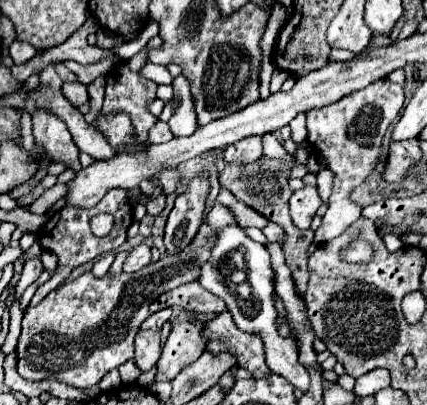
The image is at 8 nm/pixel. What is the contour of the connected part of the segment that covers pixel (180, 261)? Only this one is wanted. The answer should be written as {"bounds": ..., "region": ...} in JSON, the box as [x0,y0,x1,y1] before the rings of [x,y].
{"bounds":[17,203,235,387],"region":[[[215,203],[215,207],[207,213],[205,223],[201,225],[195,239],[177,255],[159,259],[141,271],[135,273],[105,273],[103,277],[93,277],[93,273],[83,273],[77,279],[69,279],[63,285],[59,285],[55,291],[51,291],[39,305],[29,307],[23,317],[23,329],[17,343],[17,371],[23,379],[41,381],[41,379],[57,379],[61,383],[73,385],[73,387],[93,387],[97,385],[111,369],[123,365],[125,361],[133,359],[133,339],[141,327],[141,323],[149,317],[149,305],[163,293],[195,281],[201,273],[201,263],[207,261],[209,249],[215,243],[215,233],[227,225],[235,225],[233,215],[223,205]]]}

